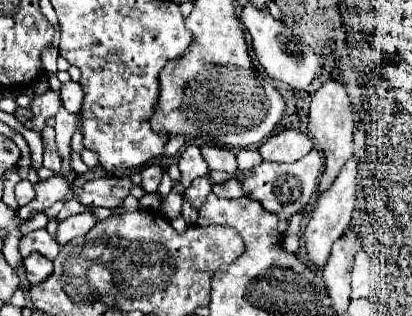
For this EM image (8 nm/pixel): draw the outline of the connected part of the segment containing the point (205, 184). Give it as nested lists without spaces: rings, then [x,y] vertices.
[[[209,173],[203,175],[203,177],[197,177],[197,179],[187,187],[185,199],[187,199],[193,207],[201,207],[201,205],[205,203],[207,195],[211,193],[211,187],[213,187],[213,181],[211,181]]]

